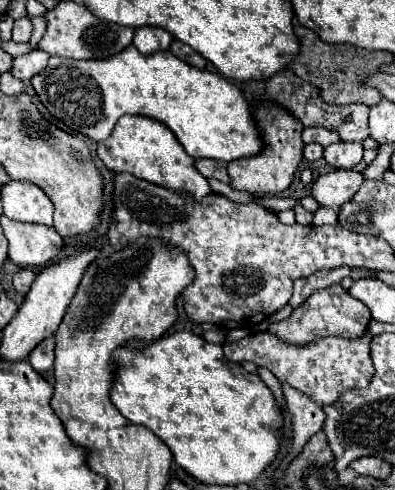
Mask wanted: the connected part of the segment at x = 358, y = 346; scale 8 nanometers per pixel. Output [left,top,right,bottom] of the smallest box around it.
[223,332,375,406]

